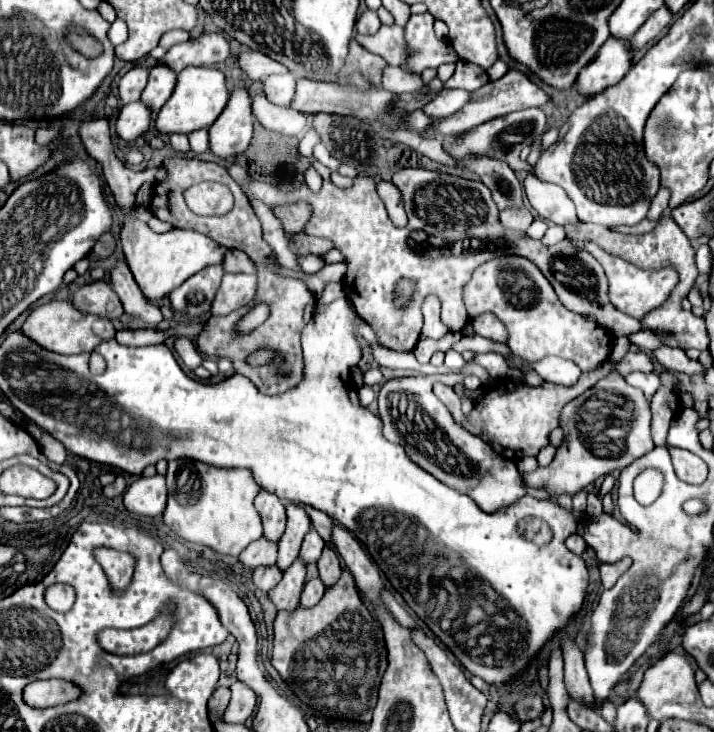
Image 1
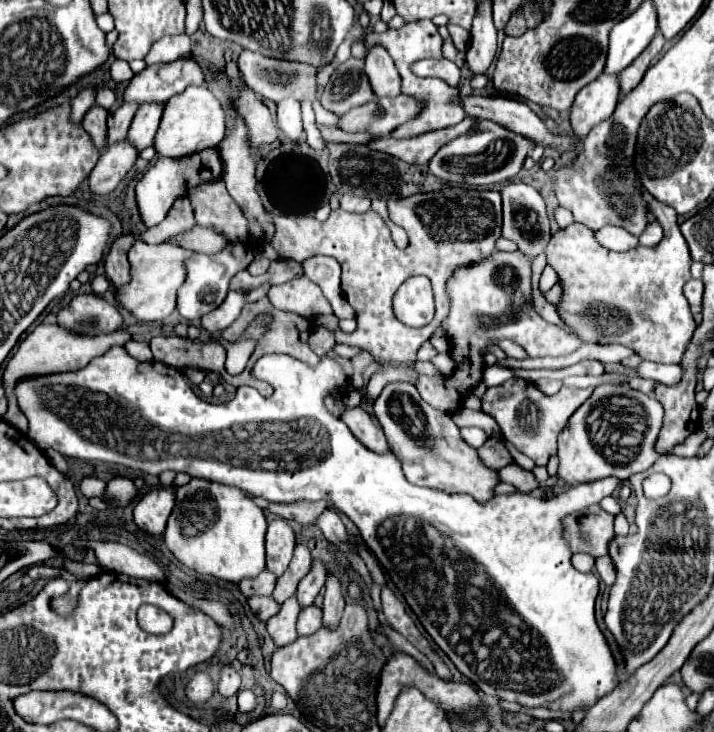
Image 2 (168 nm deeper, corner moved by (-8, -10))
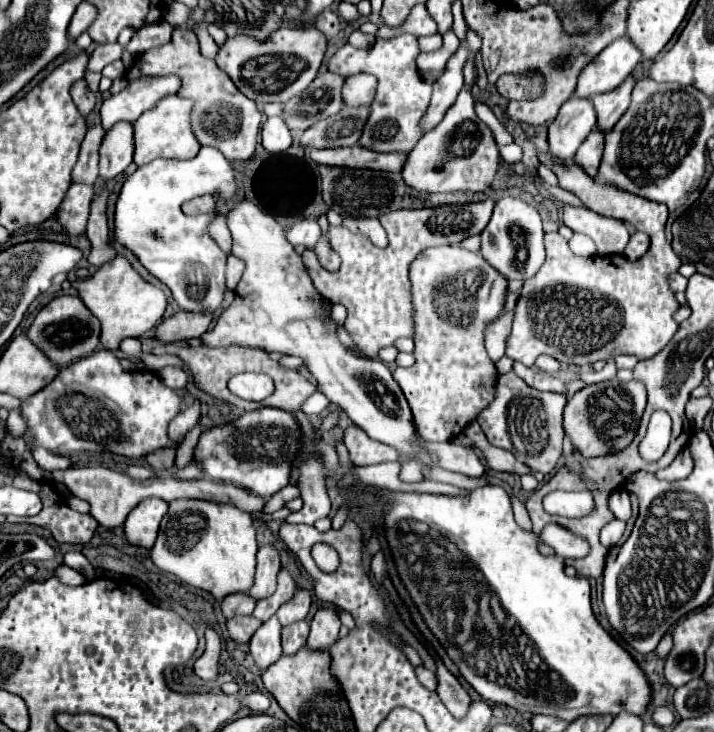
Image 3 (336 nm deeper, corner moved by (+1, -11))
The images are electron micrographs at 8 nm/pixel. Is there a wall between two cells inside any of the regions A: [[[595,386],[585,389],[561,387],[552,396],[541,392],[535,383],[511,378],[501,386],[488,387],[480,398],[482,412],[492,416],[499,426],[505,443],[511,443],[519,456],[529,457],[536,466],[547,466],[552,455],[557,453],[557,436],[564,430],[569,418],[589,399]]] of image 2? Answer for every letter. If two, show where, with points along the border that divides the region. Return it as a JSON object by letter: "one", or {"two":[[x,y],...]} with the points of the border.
{"A":"one"}

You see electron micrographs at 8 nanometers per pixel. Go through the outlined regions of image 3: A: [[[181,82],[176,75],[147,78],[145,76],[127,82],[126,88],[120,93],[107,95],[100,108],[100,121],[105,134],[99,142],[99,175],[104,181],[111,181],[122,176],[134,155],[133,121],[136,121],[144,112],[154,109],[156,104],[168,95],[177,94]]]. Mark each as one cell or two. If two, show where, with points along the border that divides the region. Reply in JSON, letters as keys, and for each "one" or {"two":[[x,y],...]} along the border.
{"A":{"two":[[132,122],[118,121],[105,132]]}}

